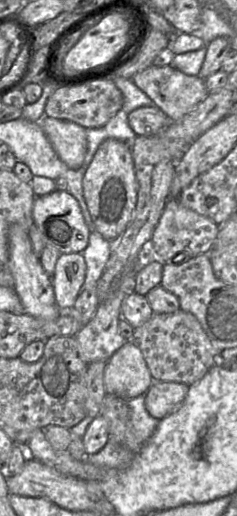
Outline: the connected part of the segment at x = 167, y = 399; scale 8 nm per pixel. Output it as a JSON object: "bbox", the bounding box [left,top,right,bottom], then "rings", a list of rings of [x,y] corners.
{"bbox":[145,382,189,419],"rings":[[[153,382],[145,393],[145,408],[155,419],[172,413],[185,399],[189,386],[176,382]]]}

